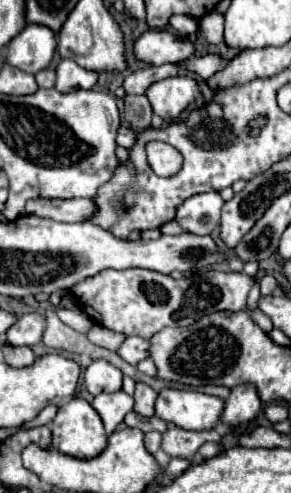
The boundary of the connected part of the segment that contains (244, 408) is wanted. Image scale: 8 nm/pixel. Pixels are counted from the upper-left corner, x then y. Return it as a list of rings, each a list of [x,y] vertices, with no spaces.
[[[242,383],[232,389],[230,397],[226,399],[226,409],[222,413],[222,421],[228,421],[232,425],[240,425],[246,421],[252,421],[262,409],[262,401],[258,395],[256,385]]]

